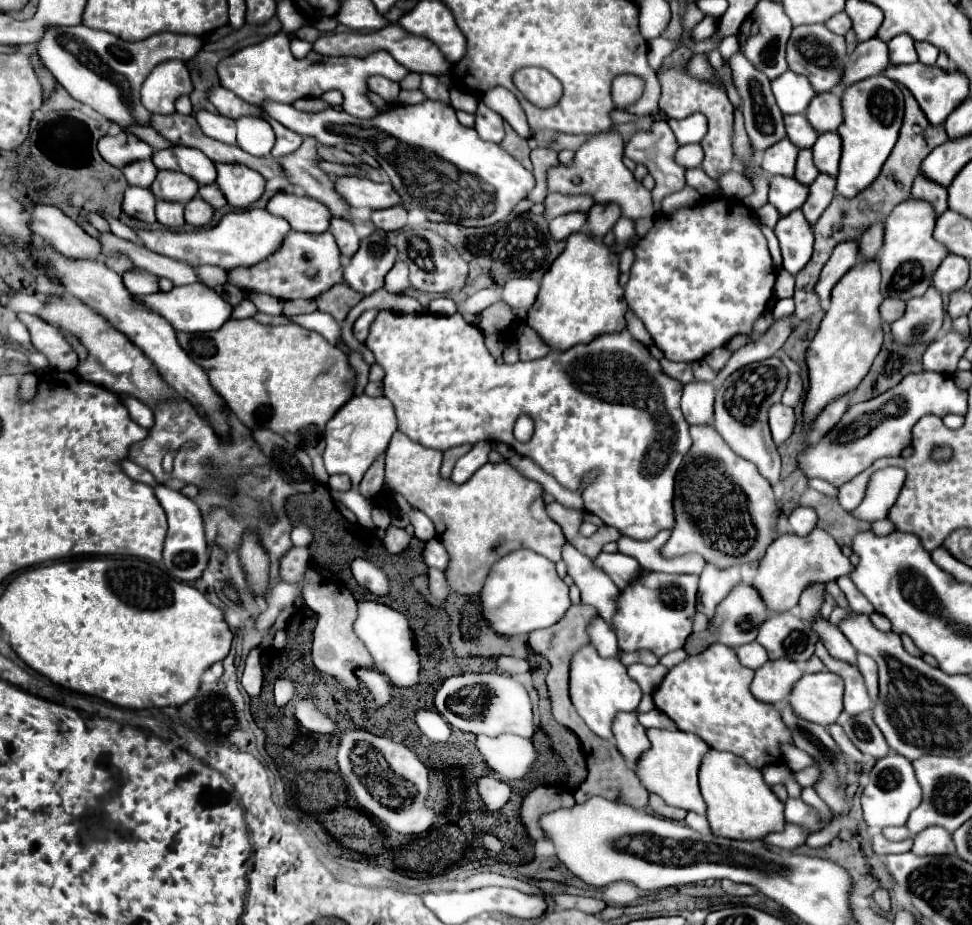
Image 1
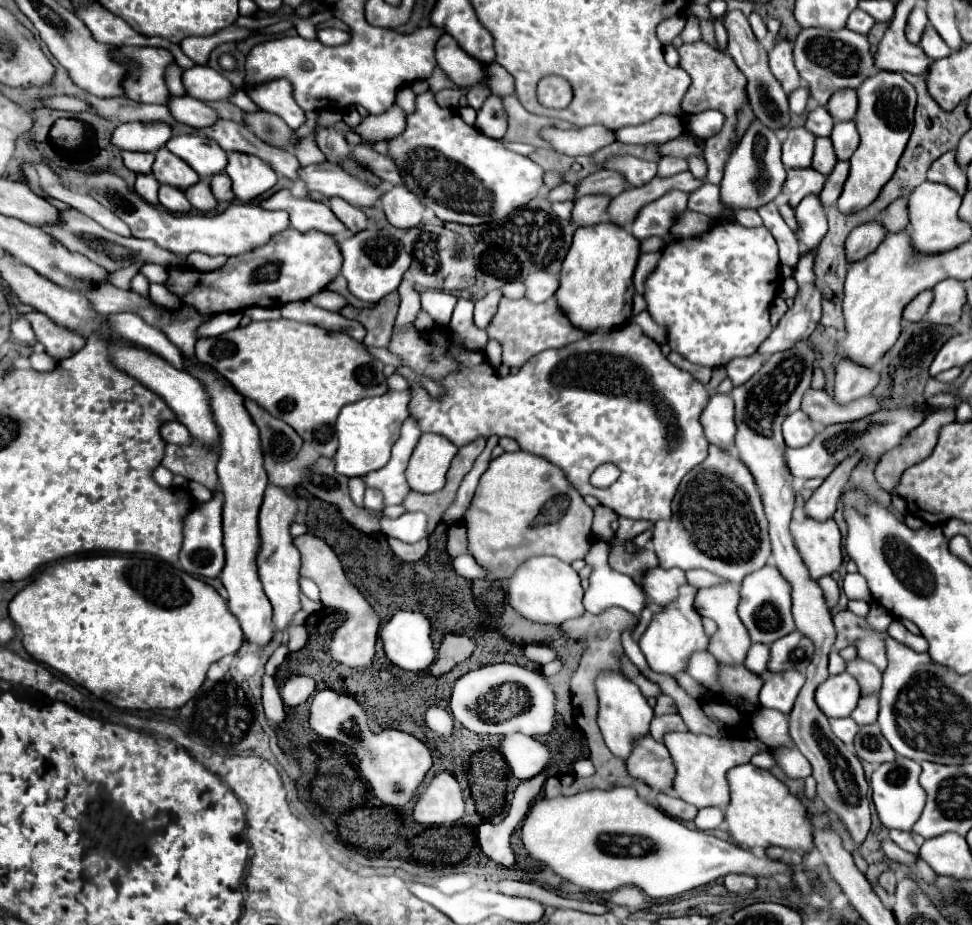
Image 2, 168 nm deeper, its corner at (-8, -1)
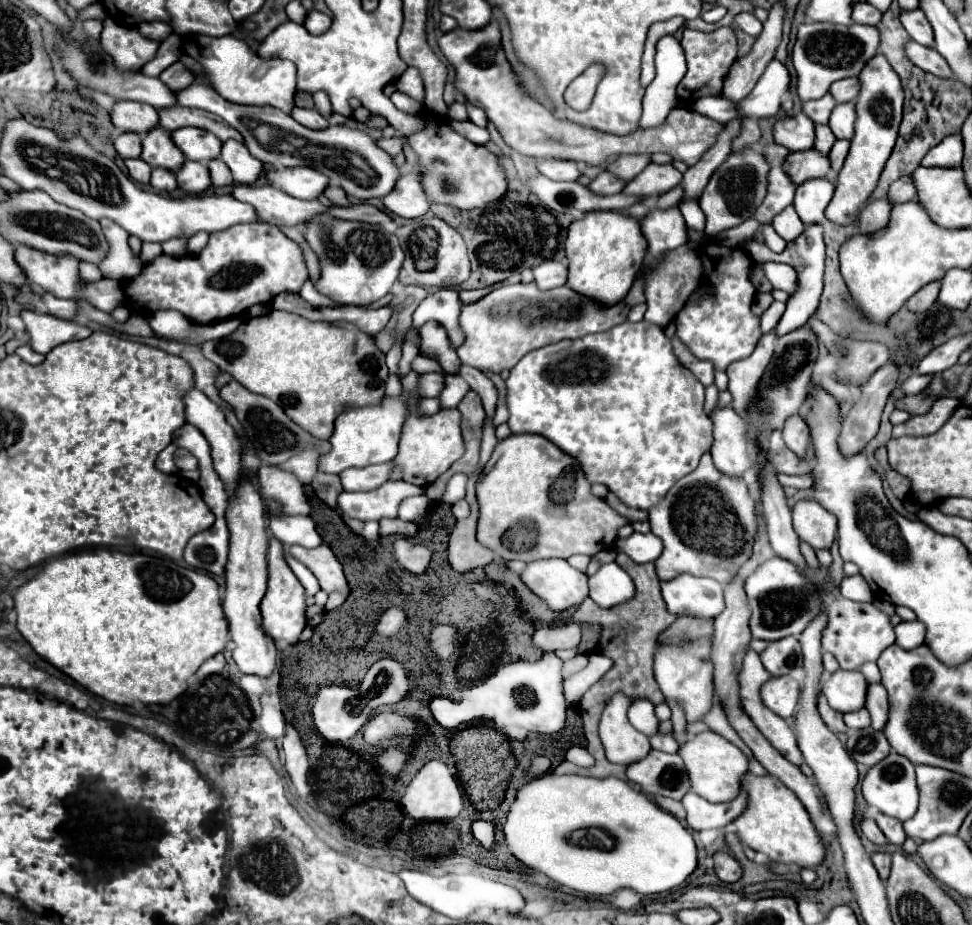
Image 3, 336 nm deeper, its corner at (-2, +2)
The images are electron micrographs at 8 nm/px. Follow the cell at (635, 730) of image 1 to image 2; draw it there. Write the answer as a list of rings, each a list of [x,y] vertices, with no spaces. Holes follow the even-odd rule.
[[[652,736],[638,740],[630,758],[626,760],[626,768],[634,778],[646,782],[650,788],[658,788],[660,792],[672,790],[676,768],[672,766],[666,746],[656,742]]]

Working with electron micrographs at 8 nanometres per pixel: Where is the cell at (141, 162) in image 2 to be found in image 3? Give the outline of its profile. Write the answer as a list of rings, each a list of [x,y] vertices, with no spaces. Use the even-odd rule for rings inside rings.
[[[120,133],[114,147],[122,159],[138,159],[142,153],[142,139],[136,133]]]

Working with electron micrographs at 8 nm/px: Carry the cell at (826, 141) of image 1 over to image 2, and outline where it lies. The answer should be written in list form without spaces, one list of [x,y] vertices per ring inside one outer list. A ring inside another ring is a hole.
[[[854,120],[836,122],[830,138],[832,138],[832,142],[834,142],[836,156],[848,160],[848,158],[852,156],[852,152],[856,150],[856,146],[858,146],[858,132],[856,132]]]

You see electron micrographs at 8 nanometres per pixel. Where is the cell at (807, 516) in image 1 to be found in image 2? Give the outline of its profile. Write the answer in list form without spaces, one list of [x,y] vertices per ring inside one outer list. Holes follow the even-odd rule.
[[[856,450],[854,454],[850,454],[848,458],[844,458],[844,462],[840,462],[840,466],[834,468],[834,472],[824,480],[824,484],[814,490],[812,498],[806,502],[806,514],[810,518],[816,520],[824,520],[824,518],[832,518],[836,508],[838,508],[838,500],[842,494],[842,488],[846,486],[850,472],[858,466],[858,462],[862,460],[862,450]]]

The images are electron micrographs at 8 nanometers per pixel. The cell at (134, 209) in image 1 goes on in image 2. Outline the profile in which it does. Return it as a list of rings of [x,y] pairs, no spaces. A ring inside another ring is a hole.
[[[138,174],[134,188],[146,202],[152,202],[154,206],[158,204],[158,188],[160,188],[160,184],[156,182],[156,178],[152,178],[152,174]]]

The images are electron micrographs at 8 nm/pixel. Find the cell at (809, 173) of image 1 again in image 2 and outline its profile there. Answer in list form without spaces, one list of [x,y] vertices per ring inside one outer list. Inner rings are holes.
[[[816,138],[816,150],[814,150],[814,158],[812,158],[812,166],[816,166],[816,170],[830,174],[832,166],[836,164],[836,152],[832,146],[830,138]]]

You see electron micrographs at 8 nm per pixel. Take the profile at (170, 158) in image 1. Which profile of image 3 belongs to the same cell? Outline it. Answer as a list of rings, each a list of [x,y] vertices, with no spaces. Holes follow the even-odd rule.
[[[182,127],[178,131],[172,131],[170,137],[188,161],[208,163],[210,159],[216,159],[222,149],[222,143],[214,139],[214,135],[196,127]]]

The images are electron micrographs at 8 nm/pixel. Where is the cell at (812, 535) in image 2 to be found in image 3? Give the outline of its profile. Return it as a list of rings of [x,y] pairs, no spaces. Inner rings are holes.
[[[798,501],[792,509],[796,535],[812,549],[830,549],[836,539],[836,517],[816,501]]]

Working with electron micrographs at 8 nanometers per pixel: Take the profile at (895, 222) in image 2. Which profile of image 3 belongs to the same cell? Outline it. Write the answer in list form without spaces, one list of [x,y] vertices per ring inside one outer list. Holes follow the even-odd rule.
[[[902,177],[898,181],[894,181],[890,185],[890,191],[888,191],[888,201],[892,205],[900,205],[900,203],[908,203],[916,199],[916,189],[912,185],[912,177]]]

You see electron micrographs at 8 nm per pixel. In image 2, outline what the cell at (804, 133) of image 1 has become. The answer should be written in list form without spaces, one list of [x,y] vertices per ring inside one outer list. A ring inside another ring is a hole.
[[[818,106],[816,110],[812,110],[810,116],[808,116],[808,120],[806,120],[806,128],[814,136],[830,136],[834,124],[836,124],[836,120],[830,116],[830,112],[826,110],[826,106]]]

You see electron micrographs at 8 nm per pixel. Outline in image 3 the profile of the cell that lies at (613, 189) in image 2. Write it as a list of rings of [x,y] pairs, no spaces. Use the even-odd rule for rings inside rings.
[[[620,155],[614,163],[608,165],[608,173],[616,175],[622,181],[634,179],[646,165],[650,163],[650,155]]]

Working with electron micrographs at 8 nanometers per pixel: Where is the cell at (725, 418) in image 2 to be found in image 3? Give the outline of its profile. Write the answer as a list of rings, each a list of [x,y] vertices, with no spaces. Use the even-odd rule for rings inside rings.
[[[730,405],[716,407],[710,419],[714,423],[714,443],[710,449],[714,465],[722,473],[744,475],[744,471],[752,467],[744,419]]]

